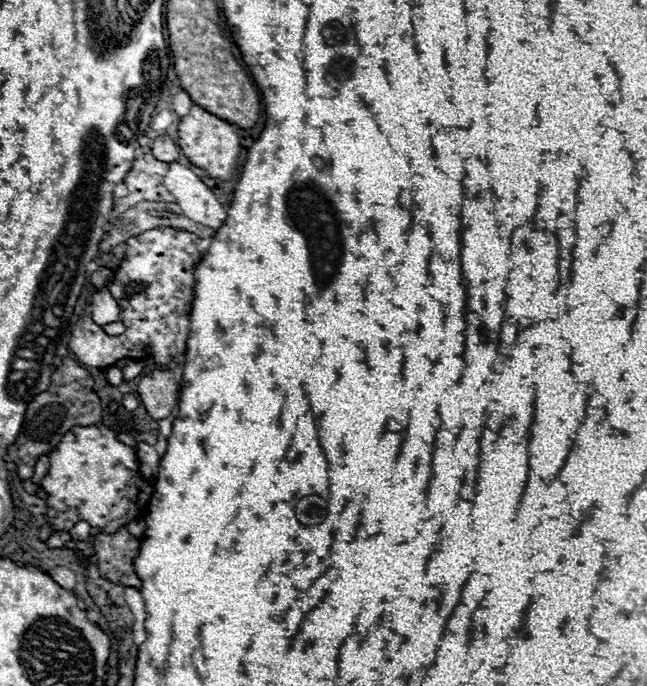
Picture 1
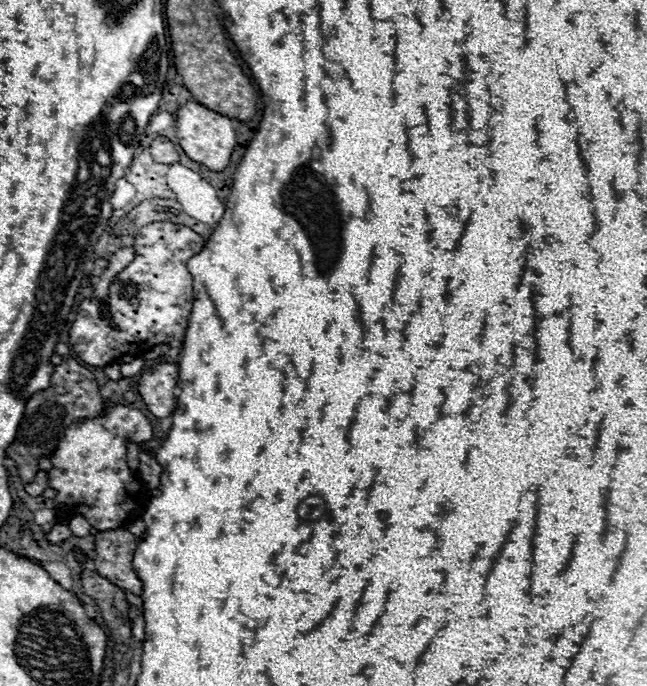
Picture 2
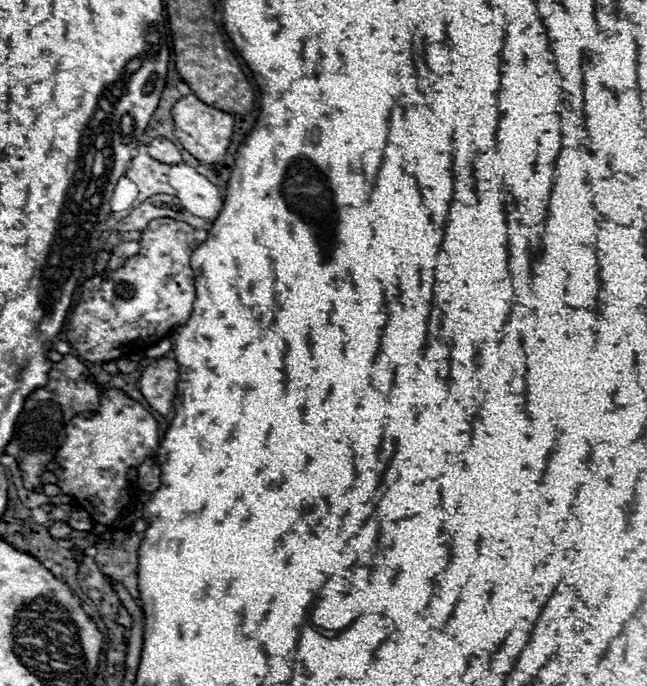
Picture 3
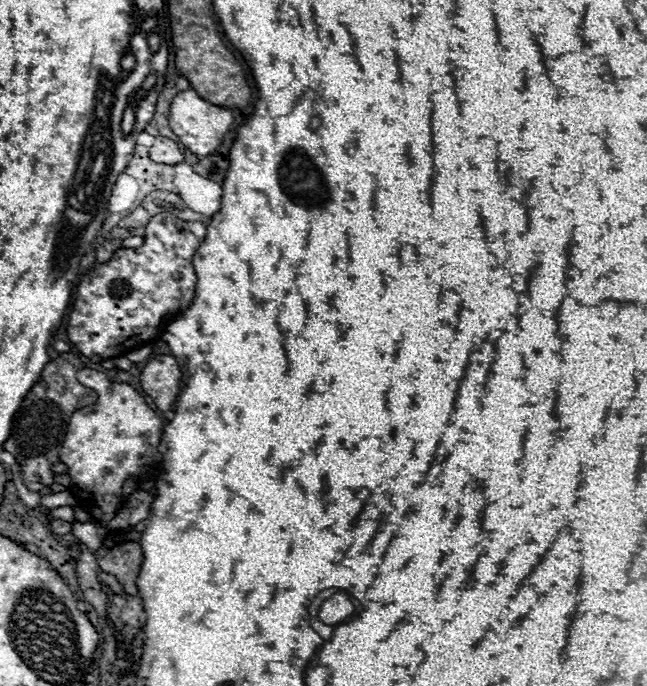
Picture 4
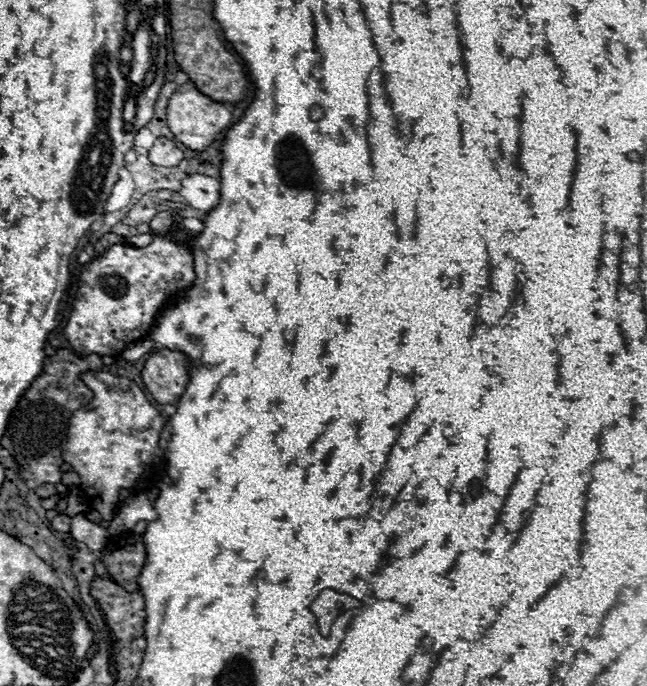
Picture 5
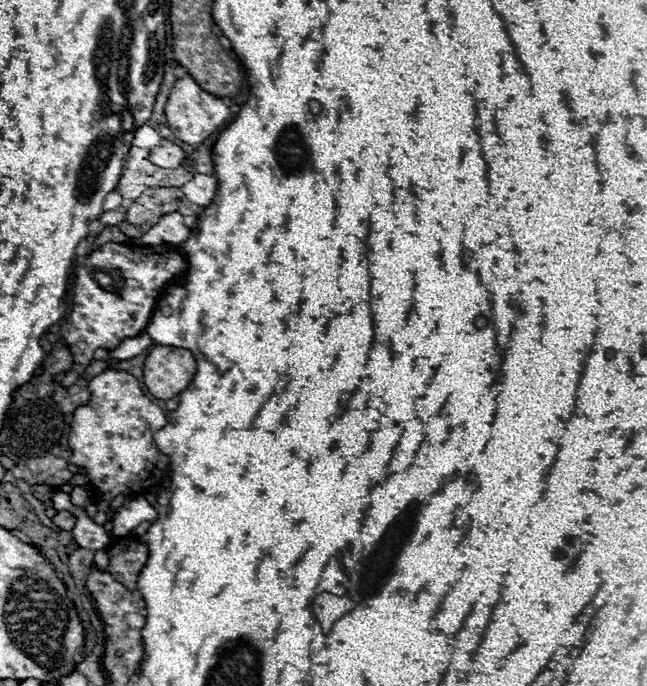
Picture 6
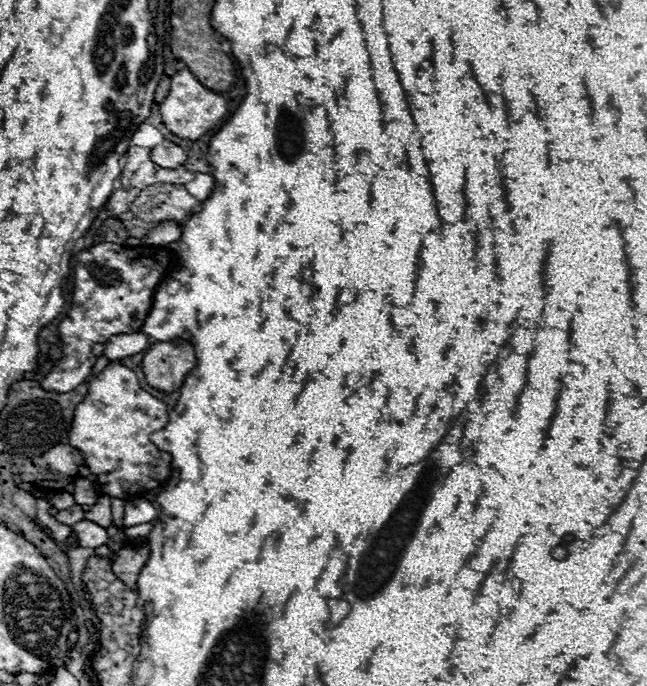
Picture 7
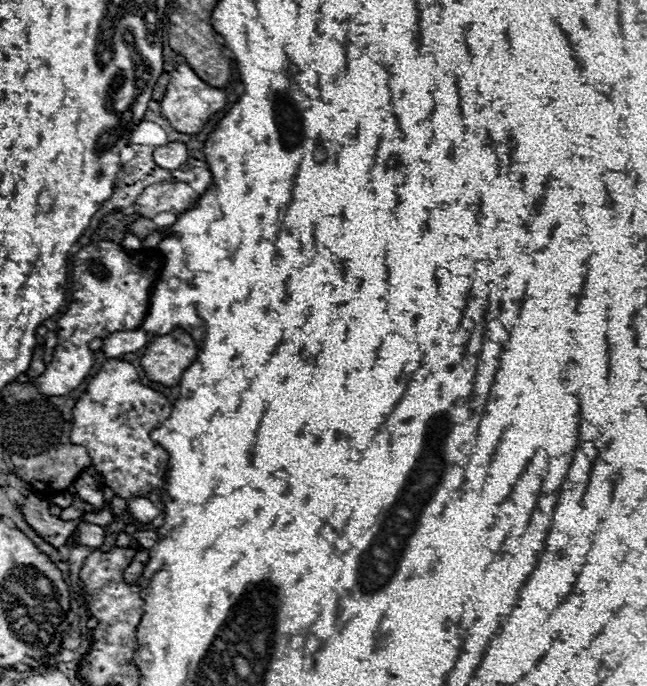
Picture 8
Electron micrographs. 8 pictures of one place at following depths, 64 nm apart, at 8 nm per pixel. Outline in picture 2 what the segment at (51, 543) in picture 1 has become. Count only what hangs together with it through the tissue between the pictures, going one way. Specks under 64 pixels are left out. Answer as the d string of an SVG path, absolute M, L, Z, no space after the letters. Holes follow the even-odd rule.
M56 524L48 534L46 534L46 538L48 538L48 542L52 542L52 544L58 544L58 542L62 542L62 540L66 540L66 538L70 538L72 536L72 532L70 532L70 528L66 526L66 524Z

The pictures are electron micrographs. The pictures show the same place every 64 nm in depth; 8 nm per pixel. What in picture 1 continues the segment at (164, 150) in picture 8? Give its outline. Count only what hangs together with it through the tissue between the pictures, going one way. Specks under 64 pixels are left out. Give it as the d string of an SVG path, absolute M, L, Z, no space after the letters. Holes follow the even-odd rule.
M158 136L152 144L152 154L160 162L176 162L178 160L178 146L170 140L170 136Z

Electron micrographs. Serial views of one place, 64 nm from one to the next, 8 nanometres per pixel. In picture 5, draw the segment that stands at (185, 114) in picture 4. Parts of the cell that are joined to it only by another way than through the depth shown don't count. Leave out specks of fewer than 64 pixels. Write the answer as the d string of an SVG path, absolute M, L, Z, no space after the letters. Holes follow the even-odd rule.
M192 80L178 86L176 92L170 96L168 108L166 108L166 118L168 118L168 128L172 130L176 140L180 140L184 146L188 146L192 150L204 150L210 142L214 142L218 138L218 134L224 128L228 128L232 124L230 110L224 104L200 94L200 90L194 86Z

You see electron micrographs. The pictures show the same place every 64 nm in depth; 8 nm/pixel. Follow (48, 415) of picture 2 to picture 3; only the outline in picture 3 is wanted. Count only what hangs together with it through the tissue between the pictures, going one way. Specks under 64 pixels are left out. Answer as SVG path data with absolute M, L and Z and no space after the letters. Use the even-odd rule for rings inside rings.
M64 354L60 362L52 364L52 370L48 372L48 384L42 388L36 388L24 402L24 410L20 412L14 428L14 436L8 442L6 454L14 456L20 470L24 472L24 486L28 490L42 488L42 472L46 472L46 464L54 460L56 450L64 442L66 436L66 424L80 412L96 410L100 404L98 388L84 380L86 366L72 354Z

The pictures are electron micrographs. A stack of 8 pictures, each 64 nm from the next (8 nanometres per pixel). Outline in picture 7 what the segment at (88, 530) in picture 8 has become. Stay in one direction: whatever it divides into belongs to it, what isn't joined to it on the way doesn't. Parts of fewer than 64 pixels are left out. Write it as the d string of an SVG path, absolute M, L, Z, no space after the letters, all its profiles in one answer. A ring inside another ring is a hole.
M80 520L80 522L76 522L76 524L72 526L72 530L76 532L80 546L84 546L84 548L98 548L98 546L102 546L102 544L108 542L108 532L106 532L106 528L98 526L98 524L90 522L90 520Z

